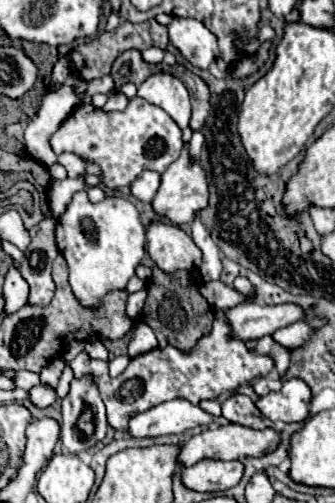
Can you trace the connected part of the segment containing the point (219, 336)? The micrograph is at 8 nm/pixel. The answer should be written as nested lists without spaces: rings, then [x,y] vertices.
[[[222,309],[214,311],[214,327],[212,331],[198,341],[198,345],[190,353],[182,353],[174,347],[154,349],[150,353],[144,353],[130,361],[126,371],[112,379],[108,375],[108,363],[90,359],[86,351],[82,351],[78,357],[74,357],[68,363],[74,371],[74,377],[80,379],[84,375],[92,377],[92,381],[98,385],[100,397],[106,405],[106,417],[108,425],[116,431],[128,433],[128,421],[144,413],[164,401],[172,401],[174,397],[186,397],[188,401],[202,401],[202,399],[216,399],[224,391],[234,391],[240,385],[248,385],[258,377],[274,375],[274,359],[270,355],[256,355],[250,353],[242,339],[234,337],[232,327],[228,323],[228,317]]]

